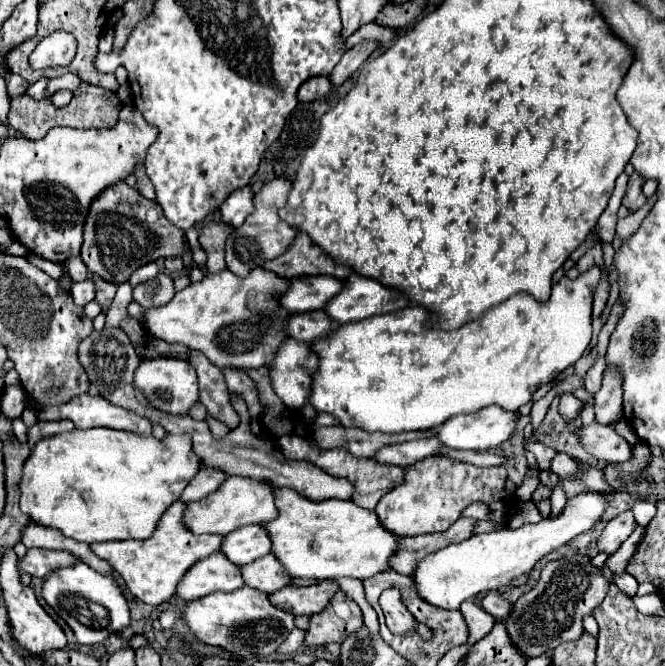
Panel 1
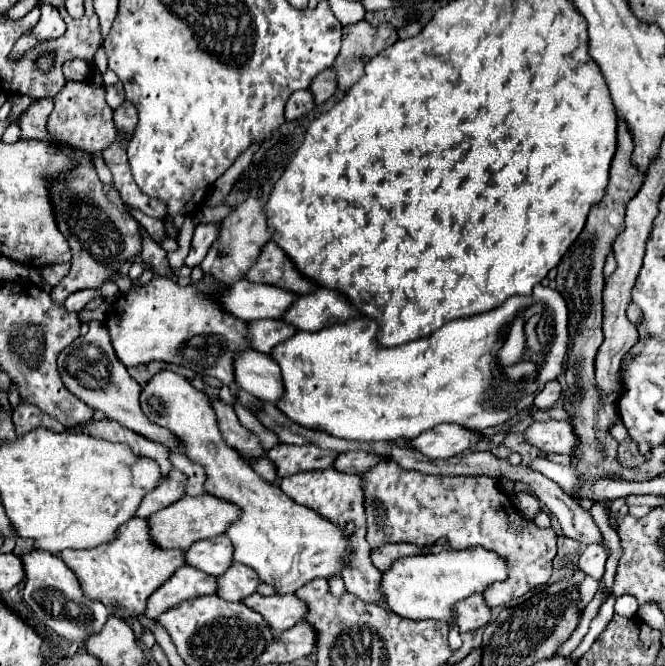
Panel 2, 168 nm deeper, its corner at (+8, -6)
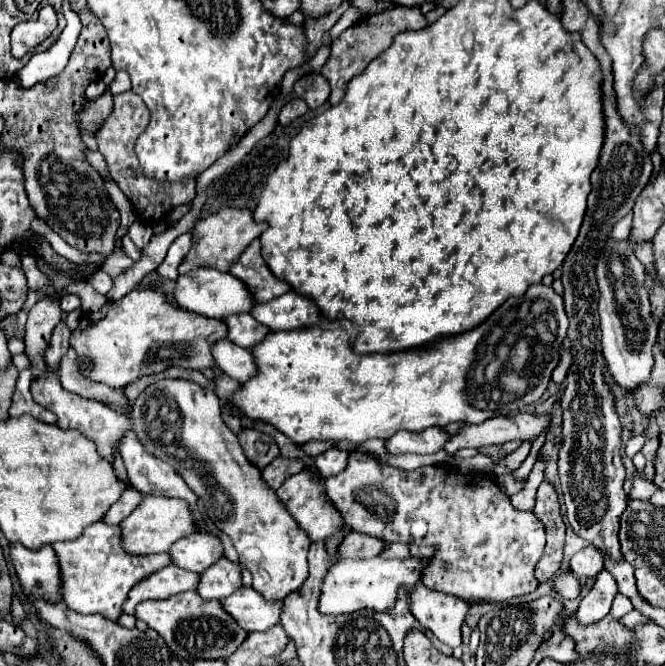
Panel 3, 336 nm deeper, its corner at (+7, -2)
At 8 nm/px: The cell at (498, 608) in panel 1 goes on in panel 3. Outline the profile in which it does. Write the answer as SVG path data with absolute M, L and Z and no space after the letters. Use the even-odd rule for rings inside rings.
M351 452L347 468L327 478L325 488L351 530L385 542L439 546L425 572L427 588L419 584L413 590L409 608L427 630L451 648L461 644L461 624L467 618L469 602L505 602L539 586L535 566L545 546L543 522L531 512L515 510L495 478L467 476L445 466L407 472L379 464L371 454Z

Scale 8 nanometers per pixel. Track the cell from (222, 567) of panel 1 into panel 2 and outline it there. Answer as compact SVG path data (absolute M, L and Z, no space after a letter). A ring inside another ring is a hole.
M184 564L148 598L144 616L158 618L162 610L178 606L178 602L184 602L186 598L214 594L214 582L216 582L214 576L202 574L202 570L194 570L192 566Z

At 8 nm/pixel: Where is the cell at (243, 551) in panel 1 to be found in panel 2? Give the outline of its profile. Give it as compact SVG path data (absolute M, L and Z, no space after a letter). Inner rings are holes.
M220 534L220 536L208 538L208 540L194 542L184 552L184 558L190 566L194 566L206 574L218 576L230 568L232 552L234 552L234 548L230 546L228 538L224 534Z

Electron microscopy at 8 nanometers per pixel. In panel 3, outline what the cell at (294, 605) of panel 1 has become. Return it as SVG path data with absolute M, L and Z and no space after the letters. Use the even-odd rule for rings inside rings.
M245 586L221 602L247 632L265 632L275 626L279 622L279 606L283 604L283 600L267 602L257 590Z

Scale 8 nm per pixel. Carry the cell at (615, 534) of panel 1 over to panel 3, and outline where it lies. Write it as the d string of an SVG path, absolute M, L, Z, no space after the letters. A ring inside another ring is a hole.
M587 546L579 550L571 558L571 570L577 576L597 576L603 570L603 558L599 550L595 550L595 546Z

